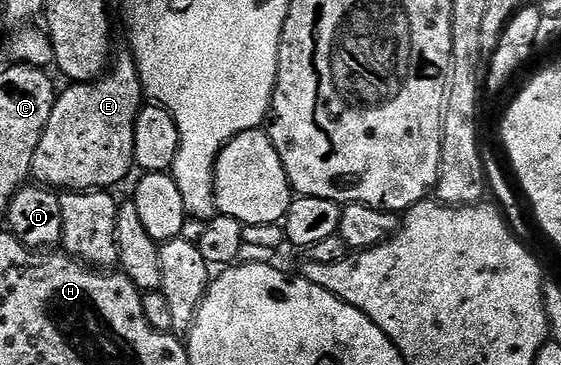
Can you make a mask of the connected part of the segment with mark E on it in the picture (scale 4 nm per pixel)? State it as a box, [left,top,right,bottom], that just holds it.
[31,54,145,192]

